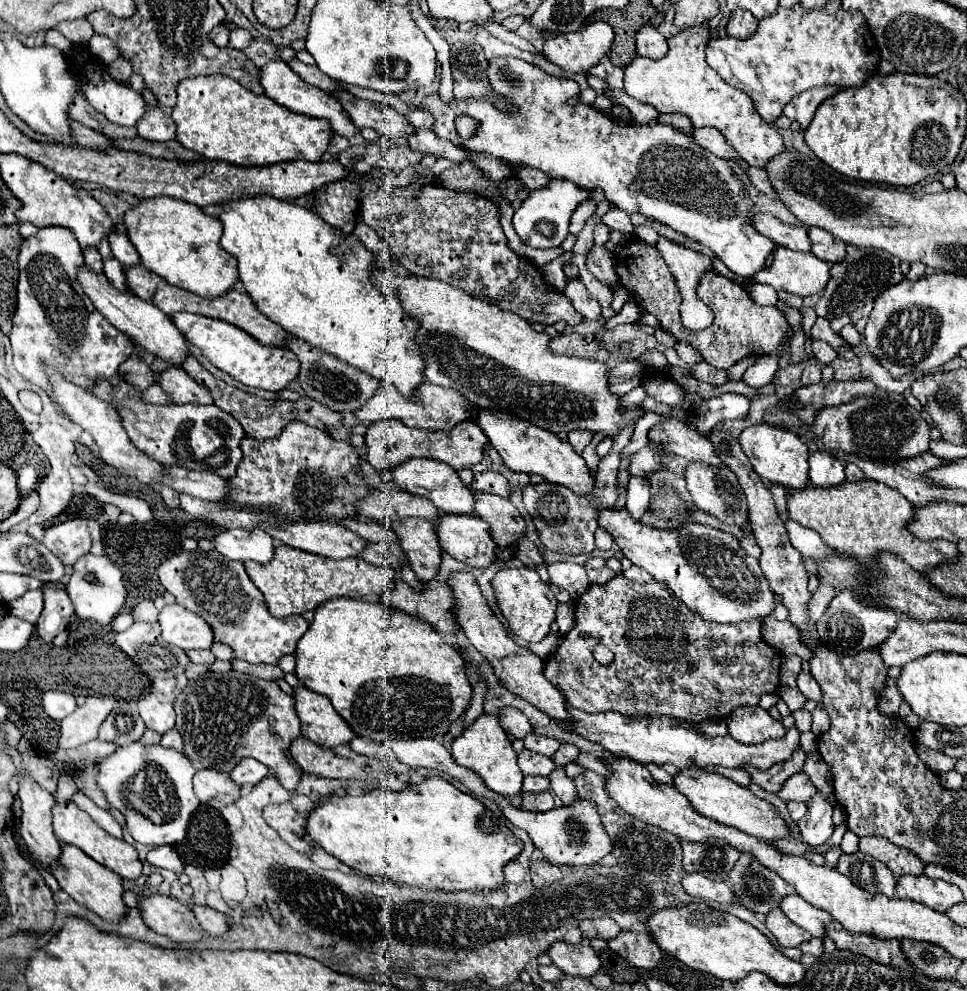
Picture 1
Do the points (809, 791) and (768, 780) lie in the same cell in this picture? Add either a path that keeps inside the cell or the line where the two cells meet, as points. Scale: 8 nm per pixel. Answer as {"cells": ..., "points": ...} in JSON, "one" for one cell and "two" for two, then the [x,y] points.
{"cells":"two","points":[[778,794],[784,783],[792,775],[803,771]]}

